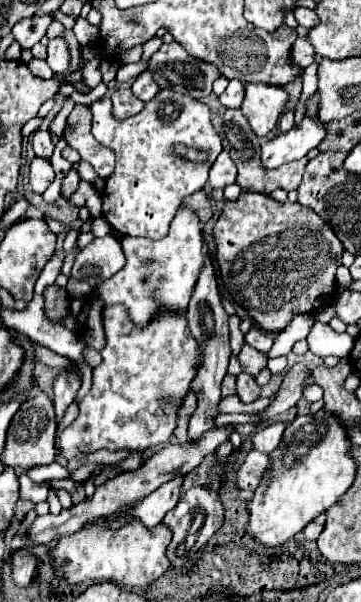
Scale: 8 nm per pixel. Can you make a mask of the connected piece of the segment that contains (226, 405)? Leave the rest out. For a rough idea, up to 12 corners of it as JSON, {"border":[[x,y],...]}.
{"border":[[237,395],[223,397],[219,413],[260,413],[273,400],[258,398],[243,403]]}

